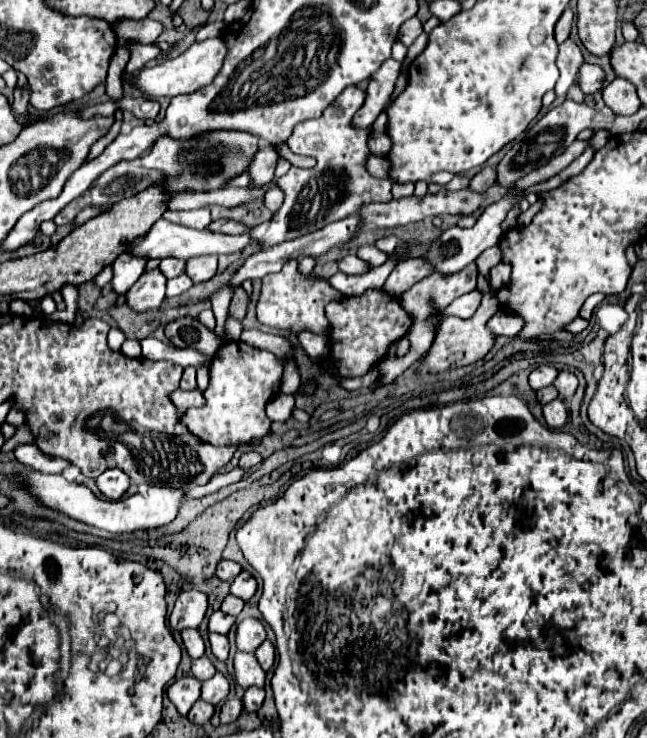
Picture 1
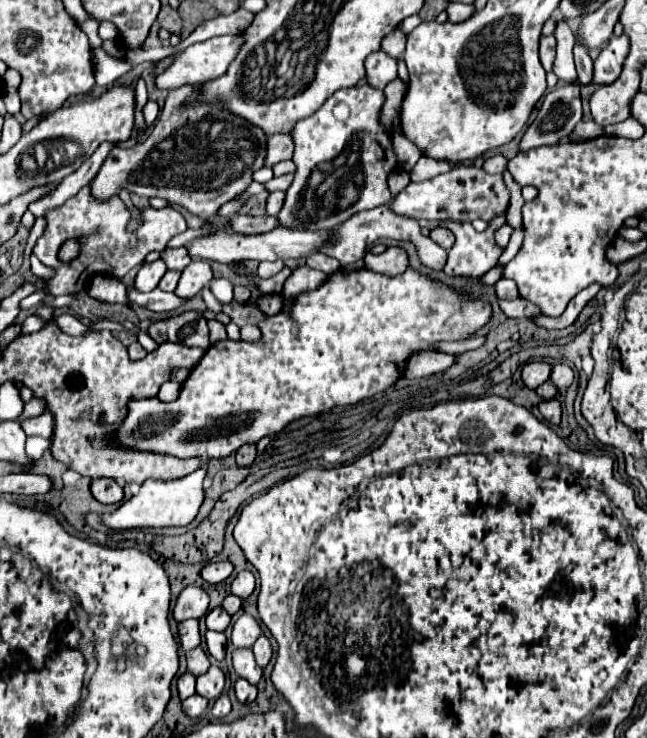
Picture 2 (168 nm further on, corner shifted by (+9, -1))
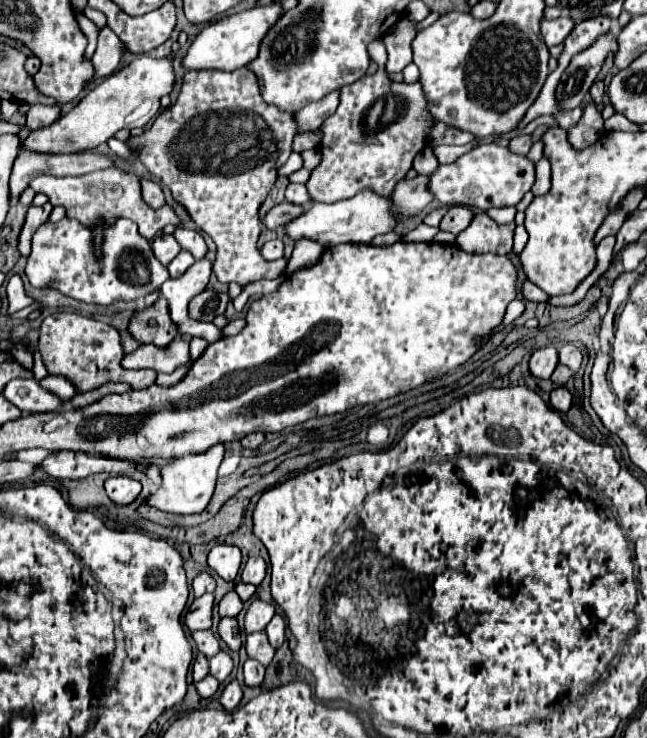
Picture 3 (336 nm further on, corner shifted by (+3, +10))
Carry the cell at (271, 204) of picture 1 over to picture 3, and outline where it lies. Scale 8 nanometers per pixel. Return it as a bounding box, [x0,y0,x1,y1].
[285,184,311,204]

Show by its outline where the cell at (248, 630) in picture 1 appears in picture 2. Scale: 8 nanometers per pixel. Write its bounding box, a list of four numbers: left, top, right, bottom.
[231,613,261,649]

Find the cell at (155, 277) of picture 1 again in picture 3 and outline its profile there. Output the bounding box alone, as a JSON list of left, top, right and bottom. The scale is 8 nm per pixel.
[151,234,181,266]

